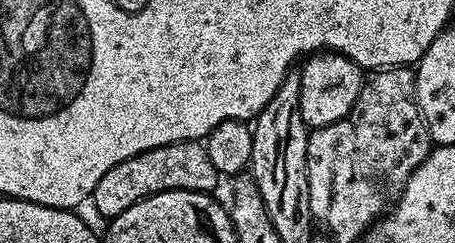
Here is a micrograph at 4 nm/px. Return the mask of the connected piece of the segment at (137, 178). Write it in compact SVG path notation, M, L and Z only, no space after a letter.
M183 140L146 150L134 158L126 158L126 162L118 162L114 170L106 170L106 174L102 174L102 182L94 186L90 204L93 204L104 218L111 218L154 194L174 190L215 193L216 184L221 180L220 172L214 170L214 165L210 163L210 154L206 154L203 143Z

